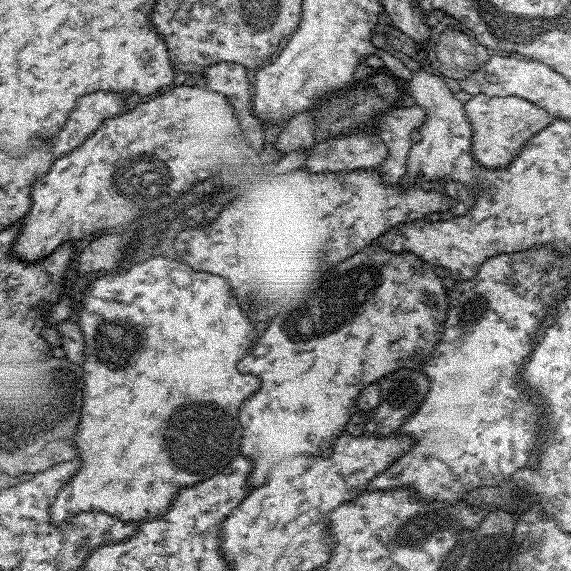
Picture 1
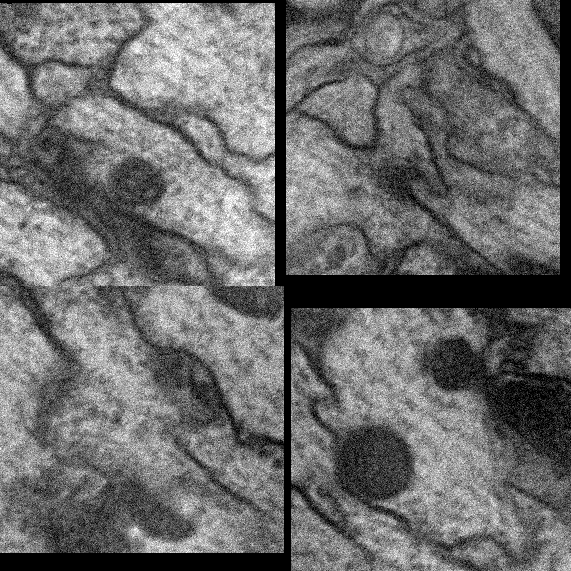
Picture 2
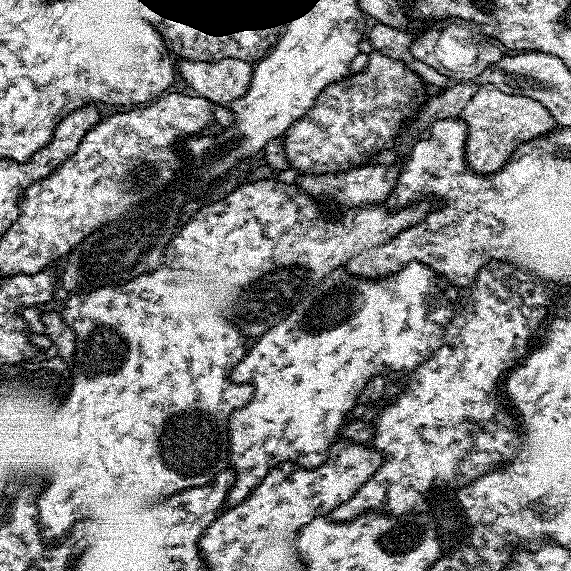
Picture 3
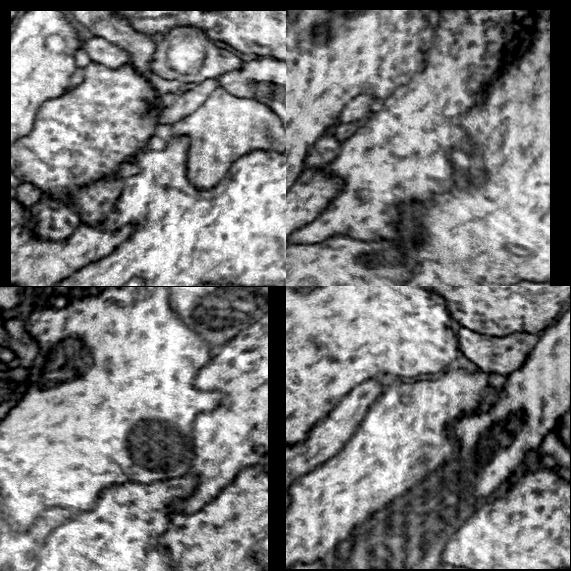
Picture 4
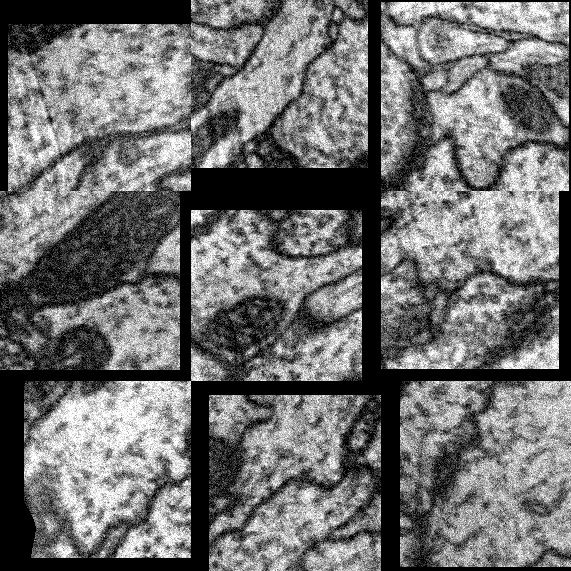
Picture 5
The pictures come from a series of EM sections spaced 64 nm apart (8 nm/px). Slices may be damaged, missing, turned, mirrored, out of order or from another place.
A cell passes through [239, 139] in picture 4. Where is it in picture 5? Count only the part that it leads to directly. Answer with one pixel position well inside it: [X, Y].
[492, 112]

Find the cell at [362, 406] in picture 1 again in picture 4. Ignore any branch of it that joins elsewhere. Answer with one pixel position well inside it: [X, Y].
[359, 108]

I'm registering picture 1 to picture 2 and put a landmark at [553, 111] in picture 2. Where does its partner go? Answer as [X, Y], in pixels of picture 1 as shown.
[274, 112]

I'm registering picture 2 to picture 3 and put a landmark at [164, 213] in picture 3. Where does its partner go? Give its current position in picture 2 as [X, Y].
[114, 217]

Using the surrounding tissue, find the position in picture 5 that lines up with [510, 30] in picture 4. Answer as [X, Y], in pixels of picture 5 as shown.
[524, 310]

